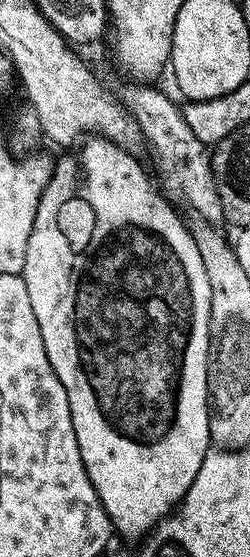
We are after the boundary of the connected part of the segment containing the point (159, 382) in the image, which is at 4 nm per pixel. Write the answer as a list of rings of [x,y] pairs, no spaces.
[[[96,135],[90,136],[76,151],[69,151],[65,158],[58,160],[53,167],[53,174],[38,205],[35,217],[34,229],[30,235],[30,242],[27,243],[26,263],[23,276],[27,283],[27,295],[31,295],[31,311],[35,311],[35,319],[39,323],[39,331],[43,335],[43,347],[47,351],[47,359],[59,375],[59,383],[63,383],[63,391],[67,391],[67,403],[71,407],[71,423],[75,427],[75,439],[79,443],[79,455],[83,455],[85,464],[85,474],[91,479],[107,515],[111,519],[114,530],[125,537],[144,538],[156,527],[157,524],[165,520],[185,497],[185,492],[195,483],[195,475],[199,475],[199,467],[203,467],[203,459],[209,453],[211,442],[209,440],[209,324],[211,323],[211,283],[207,279],[207,267],[203,267],[203,255],[199,255],[199,247],[195,243],[190,226],[181,222],[181,217],[172,209],[170,198],[155,184],[154,178],[145,174],[145,169],[132,156],[130,150],[123,149],[113,141],[108,141],[106,137]]]

